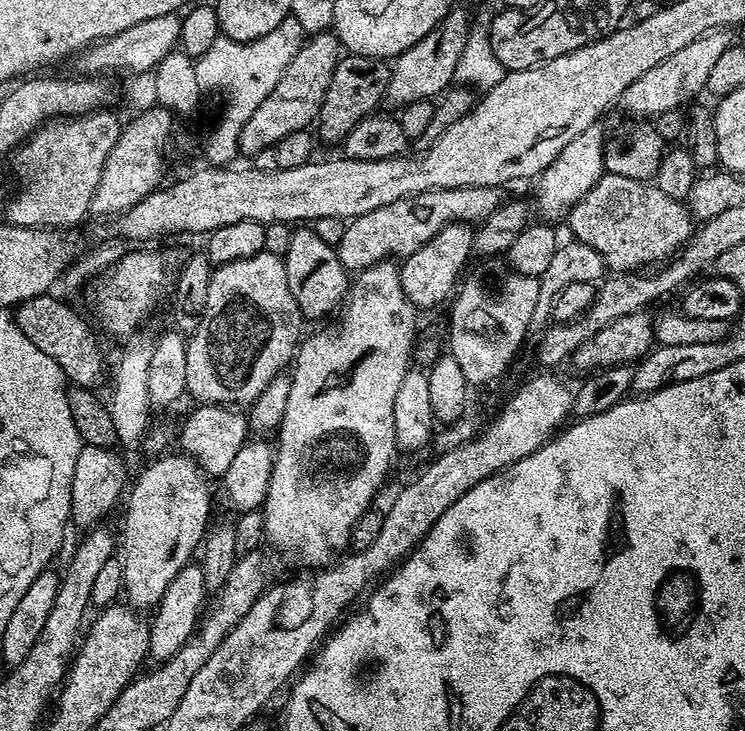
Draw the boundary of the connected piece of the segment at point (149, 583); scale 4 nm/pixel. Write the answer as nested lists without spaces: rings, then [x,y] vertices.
[[[168,455],[153,459],[156,461],[137,480],[135,477],[123,505],[123,595],[126,600],[128,596],[127,603],[137,610],[155,609],[170,582],[174,582],[178,570],[193,559],[192,551],[201,547],[210,524],[208,515],[212,512],[212,496],[208,493],[209,477],[191,456]]]

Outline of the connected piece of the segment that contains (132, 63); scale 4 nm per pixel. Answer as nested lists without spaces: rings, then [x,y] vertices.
[[[172,13],[135,23],[134,26],[77,53],[72,62],[75,66],[73,69],[79,75],[107,75],[120,71],[132,72],[131,74],[149,73],[160,64],[166,54],[175,51],[179,45],[182,21],[177,13]]]

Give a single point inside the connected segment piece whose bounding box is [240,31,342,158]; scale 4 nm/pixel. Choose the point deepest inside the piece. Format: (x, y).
(293, 105)

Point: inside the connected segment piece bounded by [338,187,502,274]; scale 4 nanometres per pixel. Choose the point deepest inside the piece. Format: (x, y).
(398, 229)

